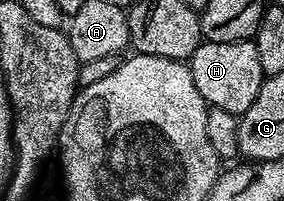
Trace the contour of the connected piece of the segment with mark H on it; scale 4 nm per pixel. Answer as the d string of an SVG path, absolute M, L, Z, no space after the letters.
M252 39L234 43L201 40L190 59L190 68L194 75L194 87L198 87L202 99L213 109L237 115L250 111L250 103L258 99L258 91L265 79L262 63L258 59L258 47Z

